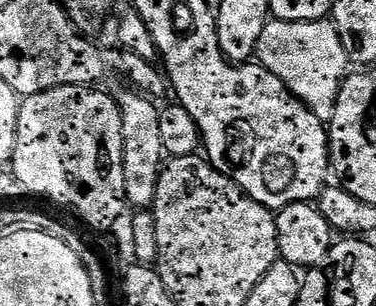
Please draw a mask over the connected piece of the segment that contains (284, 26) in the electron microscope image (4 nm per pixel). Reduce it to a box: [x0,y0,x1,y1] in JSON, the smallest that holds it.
[261,20,347,122]

